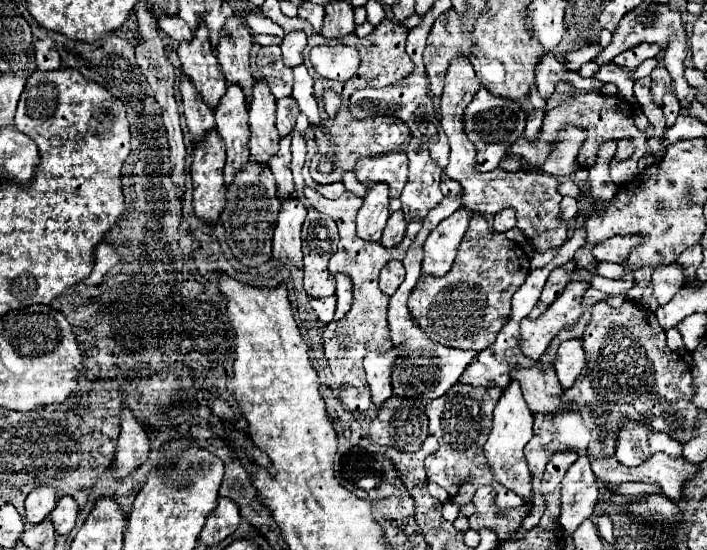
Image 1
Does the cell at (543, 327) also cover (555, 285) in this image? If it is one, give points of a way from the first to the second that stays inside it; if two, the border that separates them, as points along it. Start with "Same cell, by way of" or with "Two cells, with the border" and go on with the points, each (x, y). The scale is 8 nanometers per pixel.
Two cells, with the border (528, 318), (532, 320), (538, 319), (547, 310), (547, 307), (550, 307), (557, 300), (557, 297), (563, 293), (570, 280)

